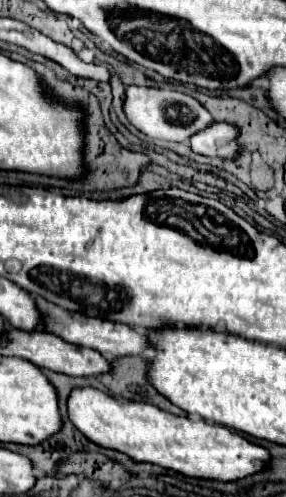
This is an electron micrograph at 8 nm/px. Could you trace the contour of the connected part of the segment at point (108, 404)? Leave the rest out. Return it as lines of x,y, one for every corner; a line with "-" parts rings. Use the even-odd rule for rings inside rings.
75,387
69,393
67,413
69,421
93,443
125,453
135,461
173,469
187,477
233,481
261,471
269,461
269,453
263,447
251,443
233,429
187,415
177,417
151,403
121,401
93,387

